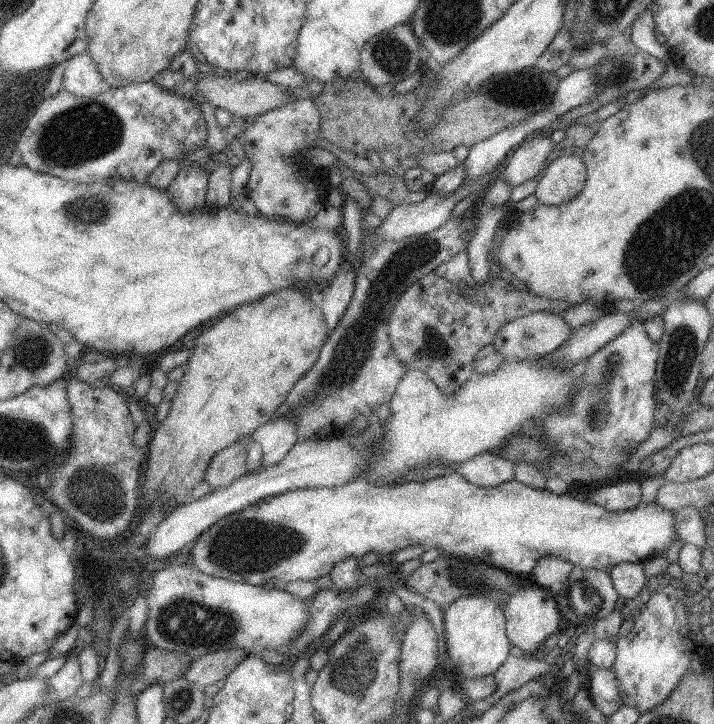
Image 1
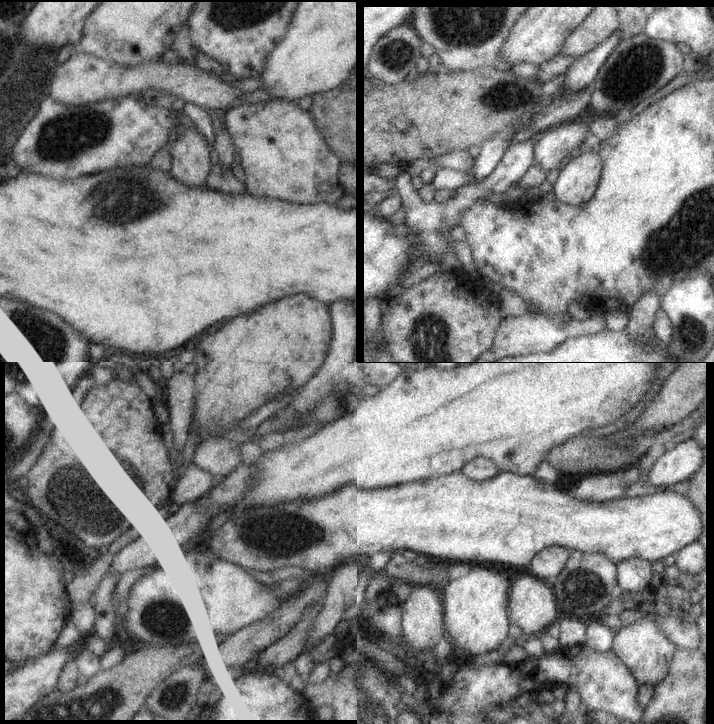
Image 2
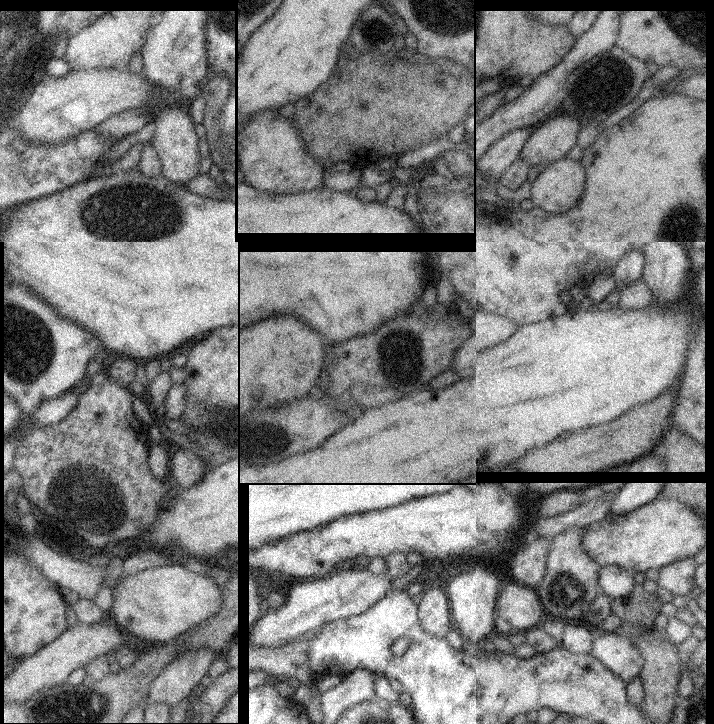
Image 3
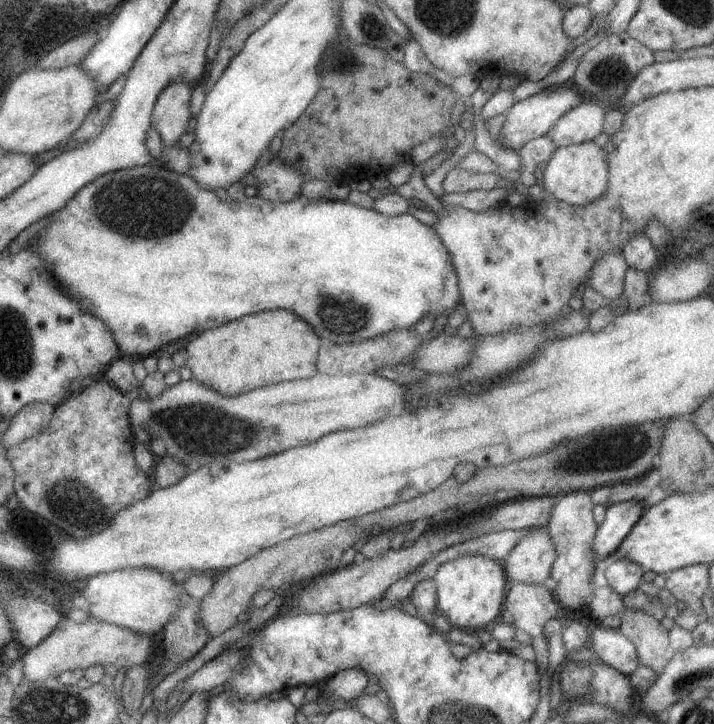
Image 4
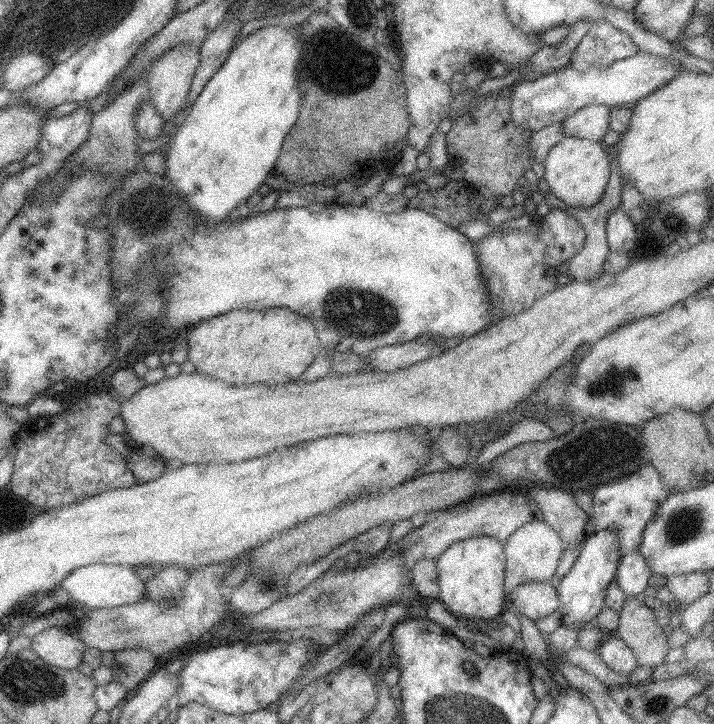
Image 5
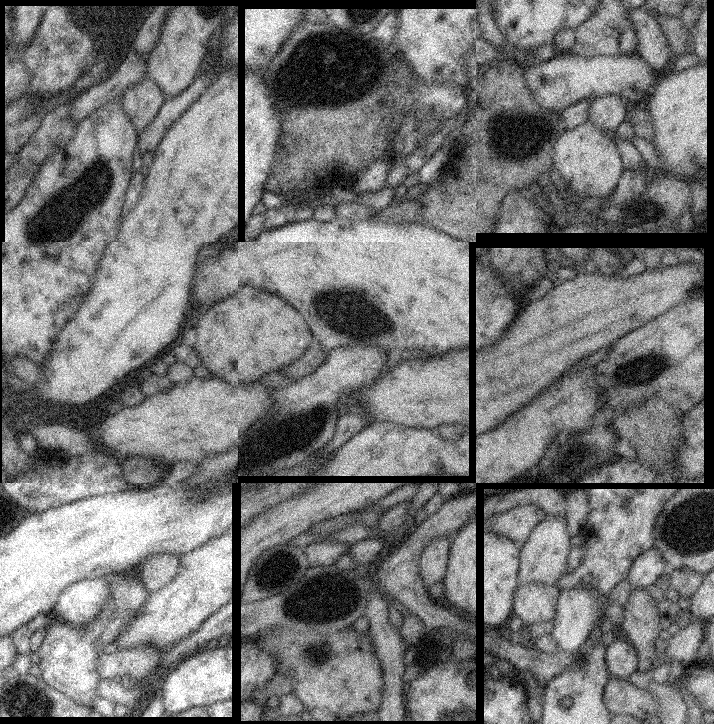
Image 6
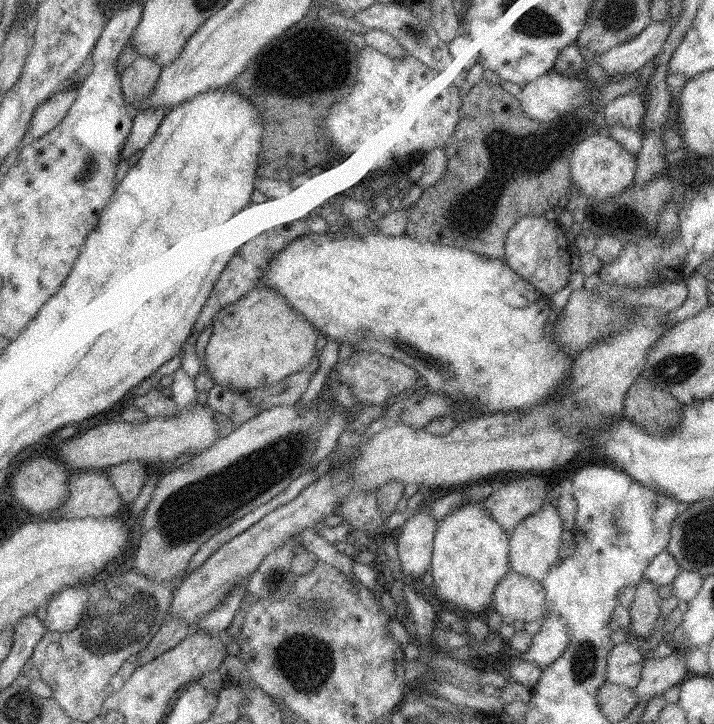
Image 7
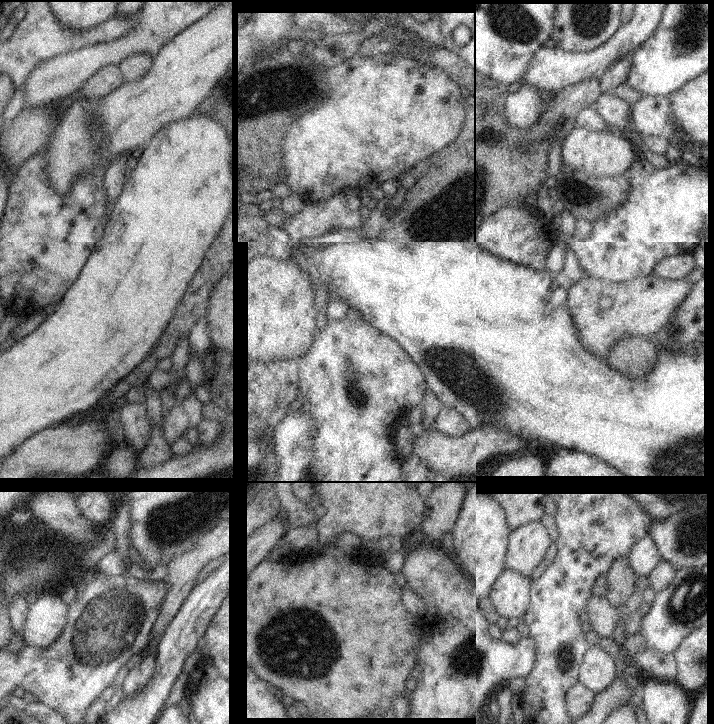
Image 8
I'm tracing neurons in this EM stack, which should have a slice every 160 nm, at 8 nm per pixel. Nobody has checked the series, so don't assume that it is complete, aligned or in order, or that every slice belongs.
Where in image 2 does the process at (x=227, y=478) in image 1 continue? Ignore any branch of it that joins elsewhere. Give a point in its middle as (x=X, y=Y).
(x=220, y=457)

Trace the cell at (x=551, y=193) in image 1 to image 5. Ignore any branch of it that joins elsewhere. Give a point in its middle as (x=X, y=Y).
(x=578, y=172)

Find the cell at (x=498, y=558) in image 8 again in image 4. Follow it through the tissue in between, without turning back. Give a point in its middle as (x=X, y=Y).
(x=469, y=589)

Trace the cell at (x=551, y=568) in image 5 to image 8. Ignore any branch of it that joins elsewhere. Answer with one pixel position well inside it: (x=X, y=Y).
(x=526, y=549)

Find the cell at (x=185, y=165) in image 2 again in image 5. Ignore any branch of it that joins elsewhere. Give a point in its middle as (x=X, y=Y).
(x=171, y=77)

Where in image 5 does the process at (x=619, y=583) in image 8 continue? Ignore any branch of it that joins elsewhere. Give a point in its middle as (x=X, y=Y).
(x=638, y=628)

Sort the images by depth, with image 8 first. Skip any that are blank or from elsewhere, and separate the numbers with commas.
8, 7, 6, 5, 4, 3, 2, 1

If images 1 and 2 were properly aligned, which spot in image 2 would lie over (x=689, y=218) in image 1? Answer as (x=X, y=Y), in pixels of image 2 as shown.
(x=701, y=221)

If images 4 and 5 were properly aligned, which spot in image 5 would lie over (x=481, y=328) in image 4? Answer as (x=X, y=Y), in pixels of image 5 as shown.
(x=487, y=324)

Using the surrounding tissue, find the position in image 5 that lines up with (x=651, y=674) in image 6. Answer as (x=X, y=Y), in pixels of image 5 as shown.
(x=646, y=676)

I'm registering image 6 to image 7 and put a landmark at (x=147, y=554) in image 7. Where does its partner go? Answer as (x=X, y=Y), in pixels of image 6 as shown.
(x=142, y=543)

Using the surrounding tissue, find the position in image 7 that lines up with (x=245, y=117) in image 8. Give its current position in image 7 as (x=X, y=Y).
(x=252, y=98)

